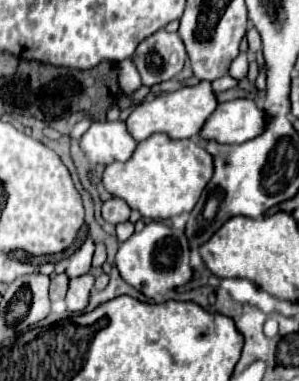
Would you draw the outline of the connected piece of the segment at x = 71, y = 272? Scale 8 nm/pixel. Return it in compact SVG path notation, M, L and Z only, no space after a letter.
M87 238L87 240L83 242L83 246L67 260L67 270L65 270L65 274L67 274L69 278L87 274L87 272L91 270L93 252L95 252L95 242L93 242L93 238Z

